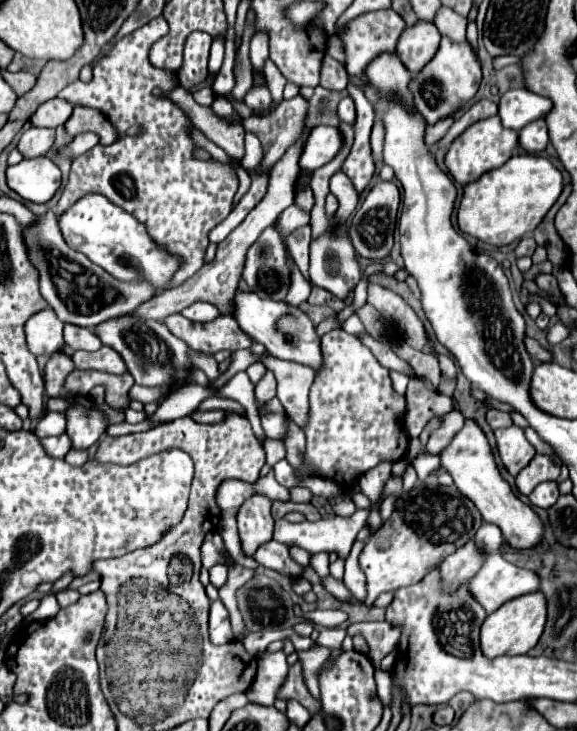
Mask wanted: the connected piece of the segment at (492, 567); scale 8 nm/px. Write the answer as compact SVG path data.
M496 551L488 555L482 569L470 579L470 591L486 613L494 613L514 597L540 591L540 577L530 569L512 565Z

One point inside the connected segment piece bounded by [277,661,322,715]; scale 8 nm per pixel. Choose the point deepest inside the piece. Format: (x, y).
(294, 687)

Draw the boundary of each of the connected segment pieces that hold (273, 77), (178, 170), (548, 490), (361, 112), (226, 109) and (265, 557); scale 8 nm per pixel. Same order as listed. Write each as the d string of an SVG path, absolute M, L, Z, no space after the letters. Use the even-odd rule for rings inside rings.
M266 59L264 61L264 75L266 75L266 81L268 81L268 89L272 93L272 103L278 105L282 101L282 89L286 85L286 79L284 75L278 71L278 67L274 65L272 59Z
M152 19L144 27L120 39L110 49L108 57L100 59L100 63L94 67L92 81L74 81L70 87L64 87L58 93L58 97L68 99L72 105L94 107L104 113L114 125L118 137L112 145L96 145L72 161L68 185L54 213L60 217L88 193L104 195L108 201L144 223L156 243L184 259L182 269L170 283L170 287L174 287L182 285L204 265L206 247L210 243L208 233L214 229L214 225L224 221L232 209L232 199L238 189L236 165L240 165L240 161L232 159L232 163L222 163L218 159L194 157L194 153L200 149L190 135L194 125L190 117L182 113L182 107L168 97L170 91L178 87L176 71L158 69L148 61L150 45L154 45L154 41L162 39L166 33L166 19ZM154 87L162 89L162 95L154 95ZM132 125L140 125L142 133L136 137L126 135L128 127Z
M544 481L542 485L538 485L538 489L534 489L534 493L530 493L530 503L538 505L542 509L548 509L556 503L558 499L558 483L556 481Z
M348 85L350 97L356 103L356 123L354 123L354 145L350 149L350 155L342 163L342 171L350 177L354 189L358 195L368 187L372 175L374 175L374 161L370 153L370 129L374 125L374 109L372 103L364 97L364 93Z
M216 97L214 103L212 103L212 109L214 109L218 115L224 115L224 117L228 117L228 115L234 113L234 111L232 111L232 103L230 103L226 97Z
M274 539L268 541L266 545L260 545L254 551L254 559L258 561L258 565L274 569L274 571L280 571L284 575L290 575L290 577L302 575L302 567L290 559L288 547L284 543L274 541Z

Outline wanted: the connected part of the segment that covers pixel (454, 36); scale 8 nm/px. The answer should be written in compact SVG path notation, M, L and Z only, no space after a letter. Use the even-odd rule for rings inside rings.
M442 7L434 19L434 25L438 27L442 37L448 37L454 43L466 41L466 17L460 17L452 9Z

